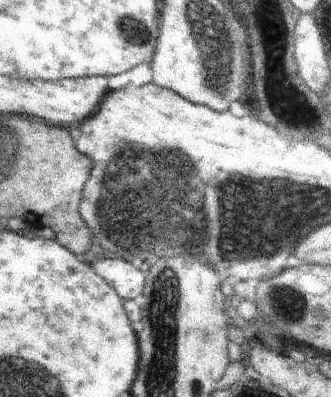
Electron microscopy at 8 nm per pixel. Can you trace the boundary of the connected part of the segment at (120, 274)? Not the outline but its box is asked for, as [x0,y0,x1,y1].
[92,258,144,301]

